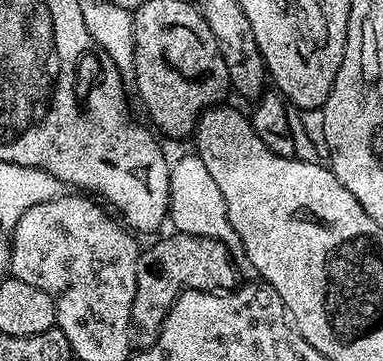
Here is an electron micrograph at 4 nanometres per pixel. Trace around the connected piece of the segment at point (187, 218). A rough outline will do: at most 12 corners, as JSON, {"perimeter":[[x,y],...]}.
{"perimeter":[[199,154],[172,162],[168,216],[176,232],[225,243],[251,269],[225,198]]}

